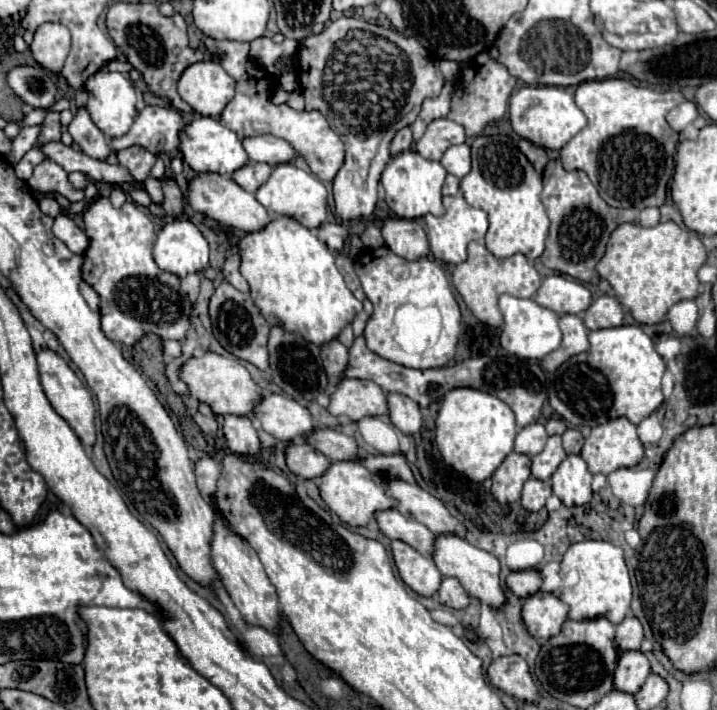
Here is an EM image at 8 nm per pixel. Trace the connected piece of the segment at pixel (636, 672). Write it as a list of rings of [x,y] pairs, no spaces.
[[[639,650],[621,652],[619,666],[615,672],[615,688],[621,692],[635,694],[643,686],[649,674],[651,674],[651,666],[643,652]]]

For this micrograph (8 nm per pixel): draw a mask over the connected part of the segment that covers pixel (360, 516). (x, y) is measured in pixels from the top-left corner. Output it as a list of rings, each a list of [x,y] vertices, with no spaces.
[[[335,462],[327,468],[327,472],[321,476],[321,498],[325,504],[349,526],[367,526],[369,522],[375,520],[377,512],[397,508],[395,498],[387,496],[387,482],[389,478],[381,474],[369,472],[363,464],[359,462]]]

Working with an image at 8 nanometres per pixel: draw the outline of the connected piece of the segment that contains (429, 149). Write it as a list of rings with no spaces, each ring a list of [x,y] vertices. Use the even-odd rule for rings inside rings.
[[[437,118],[427,126],[427,132],[419,142],[415,142],[415,150],[427,160],[441,160],[445,150],[455,144],[463,144],[467,134],[463,126],[449,118]]]

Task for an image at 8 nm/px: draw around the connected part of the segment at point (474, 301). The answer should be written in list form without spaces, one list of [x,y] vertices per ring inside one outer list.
[[[471,242],[469,244],[469,258],[461,262],[453,270],[453,286],[461,294],[467,308],[473,312],[477,320],[487,326],[501,326],[501,312],[497,308],[497,300],[501,294],[511,294],[515,298],[533,298],[541,286],[539,272],[527,262],[523,254],[515,254],[511,258],[495,258],[485,244]]]

